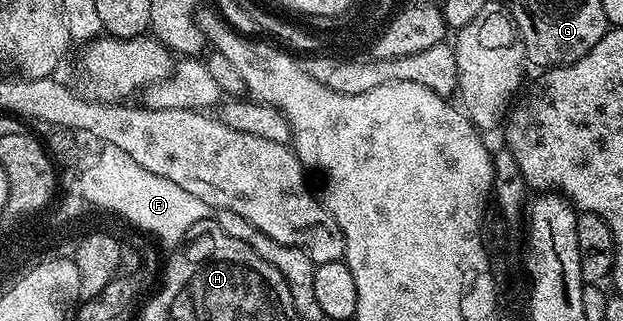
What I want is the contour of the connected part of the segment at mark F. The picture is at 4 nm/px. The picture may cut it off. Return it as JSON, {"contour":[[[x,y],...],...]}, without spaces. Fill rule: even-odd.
{"contour":[[[103,145],[101,149],[98,158],[90,162],[93,169],[86,174],[86,195],[94,202],[130,215],[139,231],[147,230],[147,235],[161,234],[170,242],[181,243],[192,224],[211,217],[211,207],[199,197],[192,196],[192,192],[184,192],[180,184],[172,184],[172,180],[156,176],[148,172],[148,168],[140,168],[140,164],[120,148]]]}

